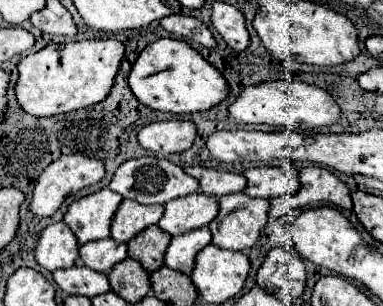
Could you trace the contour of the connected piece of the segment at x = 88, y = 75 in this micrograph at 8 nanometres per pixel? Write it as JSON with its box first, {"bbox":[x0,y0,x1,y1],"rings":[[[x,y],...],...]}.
{"bbox":[16,39,124,117],"rings":[[[116,39],[46,45],[38,53],[30,53],[20,59],[16,99],[20,107],[34,117],[52,117],[96,105],[108,97],[122,57],[124,45]]]}

